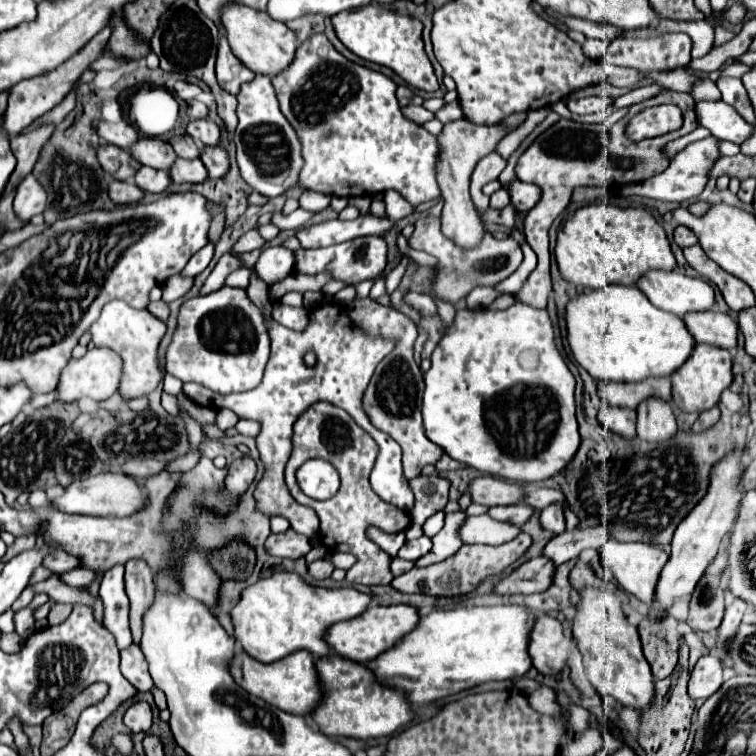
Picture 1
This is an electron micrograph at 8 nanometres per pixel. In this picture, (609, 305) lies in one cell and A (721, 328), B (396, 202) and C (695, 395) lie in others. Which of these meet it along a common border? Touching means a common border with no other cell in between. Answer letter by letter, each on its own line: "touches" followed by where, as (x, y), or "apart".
A: touches (688, 330)
B: apart
C: touches (684, 362)

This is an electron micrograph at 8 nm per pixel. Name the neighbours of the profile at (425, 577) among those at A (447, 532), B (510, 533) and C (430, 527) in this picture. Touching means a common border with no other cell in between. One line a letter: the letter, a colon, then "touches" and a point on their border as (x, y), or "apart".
A: touches (440, 561)
B: touches (493, 545)
C: apart

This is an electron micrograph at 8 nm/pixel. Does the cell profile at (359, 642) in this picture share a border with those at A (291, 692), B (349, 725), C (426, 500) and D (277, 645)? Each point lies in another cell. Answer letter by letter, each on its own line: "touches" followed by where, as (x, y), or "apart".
A: apart
B: touches (348, 658)
C: apart
D: touches (337, 623)

